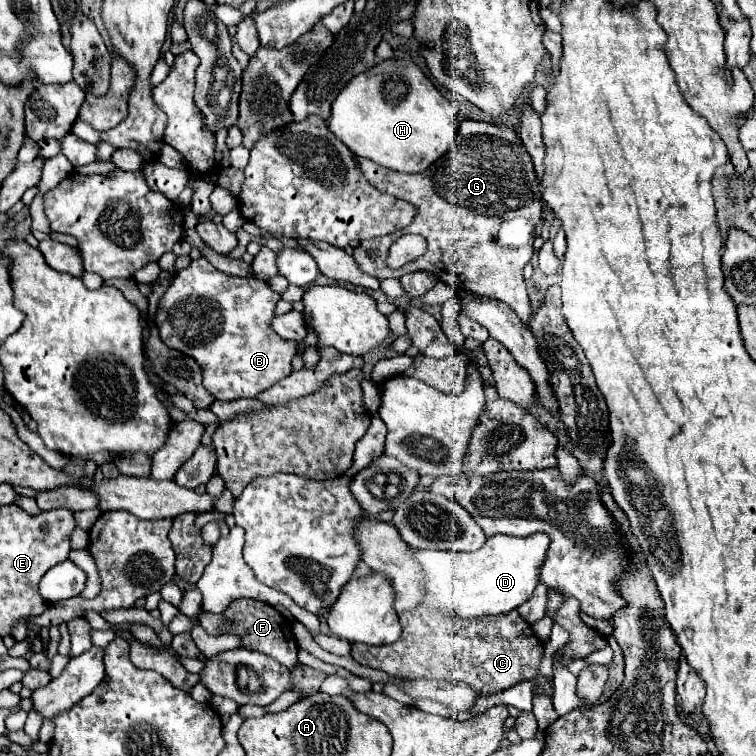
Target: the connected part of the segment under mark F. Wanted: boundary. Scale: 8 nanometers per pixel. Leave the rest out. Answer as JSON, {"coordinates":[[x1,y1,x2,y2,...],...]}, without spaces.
{"coordinates":[[242,598,242,600,234,600,226,612,222,614,204,614,200,616,200,626,212,634,212,636,218,636,216,632,216,624,222,620,222,618,230,618,234,620,234,628,232,628,232,634,238,634,244,642,244,648,250,648,250,650,258,650,258,652,264,652,272,658,276,658,280,664,288,666,288,668,294,668,296,666,296,652,298,652,298,646,296,646,296,640,292,636,292,630,290,630,290,622,270,604,264,604,260,600,248,600,248,598]]}

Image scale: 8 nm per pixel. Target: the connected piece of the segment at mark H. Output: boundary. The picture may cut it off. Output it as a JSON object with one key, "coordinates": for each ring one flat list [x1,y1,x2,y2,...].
{"coordinates":[[384,60,354,76,332,102,330,132,356,156,398,172,422,172,444,156,460,122,459,102,448,100,412,60]]}

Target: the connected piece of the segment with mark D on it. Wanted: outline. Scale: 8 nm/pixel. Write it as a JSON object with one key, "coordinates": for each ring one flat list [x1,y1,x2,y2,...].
{"coordinates":[[532,534,526,538,490,536,484,546,474,552,450,550,418,550,416,560,426,572,426,596,422,604,430,608,450,608,462,618,507,614,516,610,532,596,538,584,538,568,546,558,550,538,546,534]]}

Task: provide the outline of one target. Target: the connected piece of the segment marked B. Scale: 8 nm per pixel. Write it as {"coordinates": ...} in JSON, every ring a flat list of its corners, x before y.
{"coordinates":[[198,258,176,274,158,304,158,314,162,316,156,316,154,322,168,348,180,350,200,364,204,388,216,400,256,398,292,372,290,362,296,356,298,344,278,338,270,328,278,300,280,294,268,282,254,276,228,276,208,260]]}

